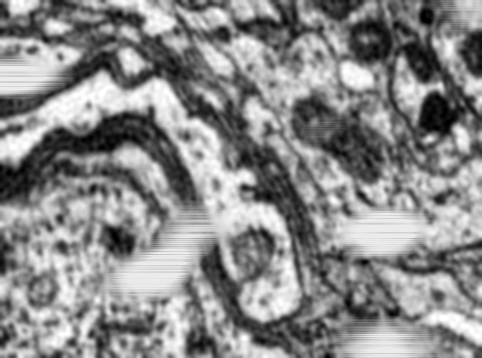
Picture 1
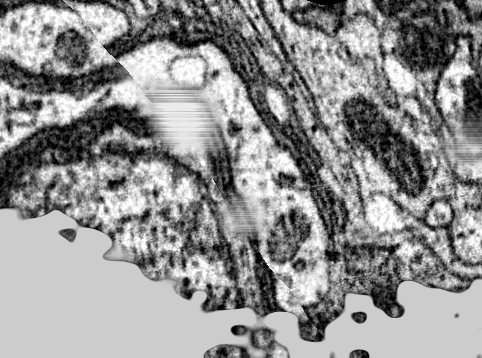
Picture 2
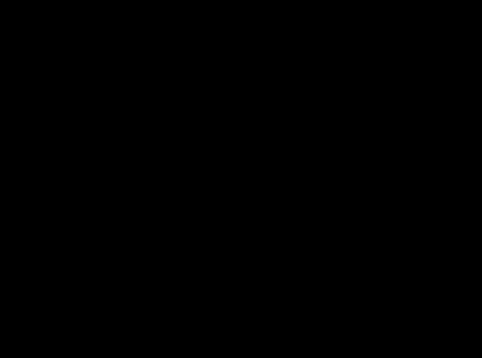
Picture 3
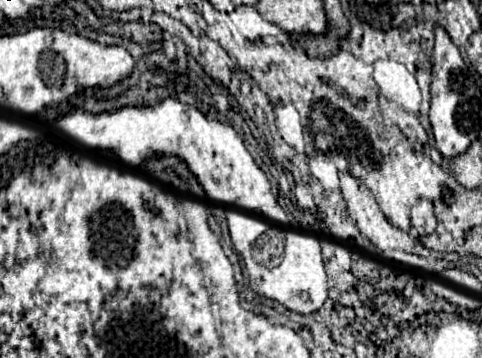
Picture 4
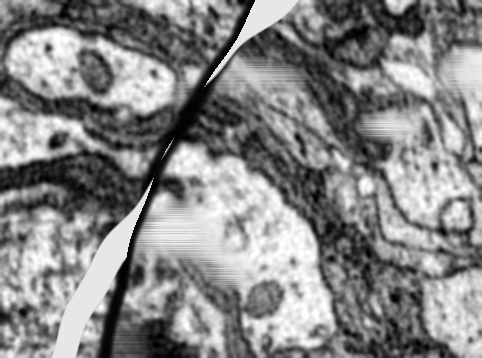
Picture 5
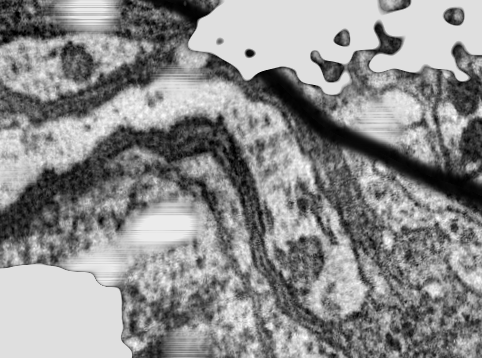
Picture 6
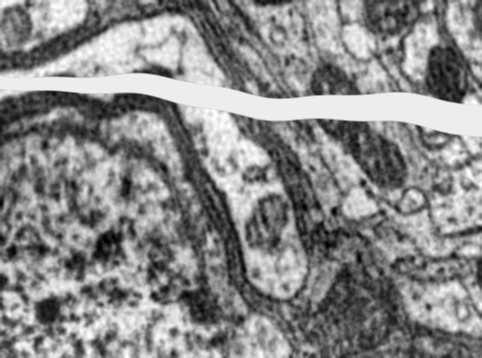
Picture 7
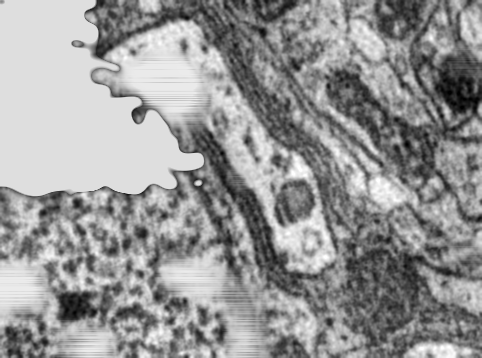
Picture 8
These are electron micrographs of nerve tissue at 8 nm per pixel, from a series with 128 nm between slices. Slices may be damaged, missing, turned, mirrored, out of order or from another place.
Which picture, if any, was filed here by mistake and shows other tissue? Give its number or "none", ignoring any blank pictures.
none

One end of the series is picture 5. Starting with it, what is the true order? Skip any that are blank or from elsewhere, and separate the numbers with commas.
5, 4, 6, 1, 2, 7, 8

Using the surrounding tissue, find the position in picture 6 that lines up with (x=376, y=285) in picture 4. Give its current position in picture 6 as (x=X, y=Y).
(x=415, y=294)

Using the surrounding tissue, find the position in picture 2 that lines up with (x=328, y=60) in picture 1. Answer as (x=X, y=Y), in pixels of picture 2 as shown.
(x=378, y=64)

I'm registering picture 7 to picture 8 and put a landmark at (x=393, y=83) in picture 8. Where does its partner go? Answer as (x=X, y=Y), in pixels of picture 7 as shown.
(x=377, y=72)

